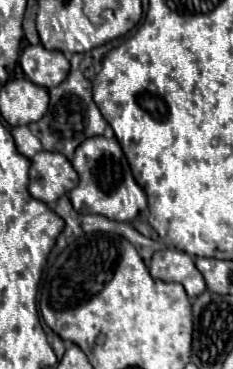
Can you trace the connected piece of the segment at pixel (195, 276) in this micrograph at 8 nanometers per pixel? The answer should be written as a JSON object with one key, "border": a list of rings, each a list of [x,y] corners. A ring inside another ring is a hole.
{"border":[[[171,248],[157,250],[153,254],[149,270],[155,280],[183,284],[189,298],[195,298],[201,292],[205,292],[203,274],[195,268],[193,258],[187,252],[179,252],[179,250],[171,250]]]}

